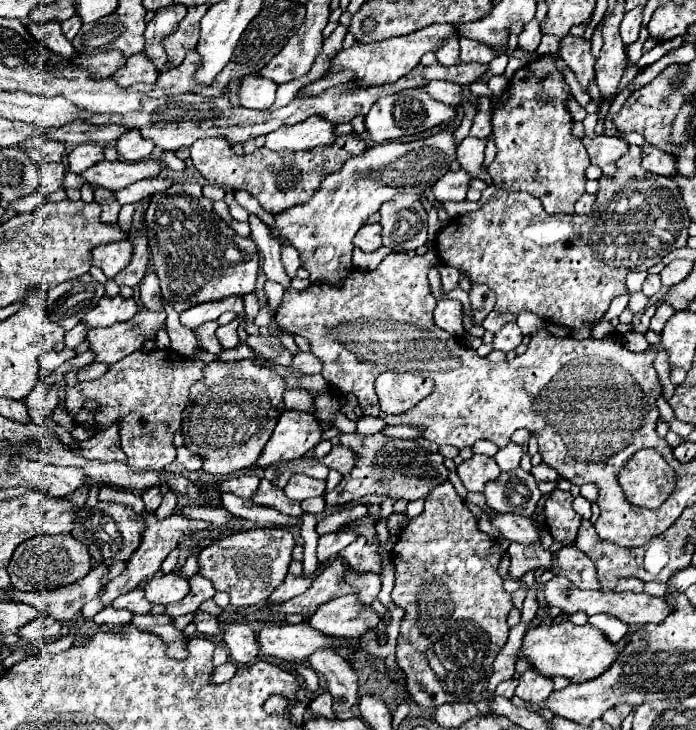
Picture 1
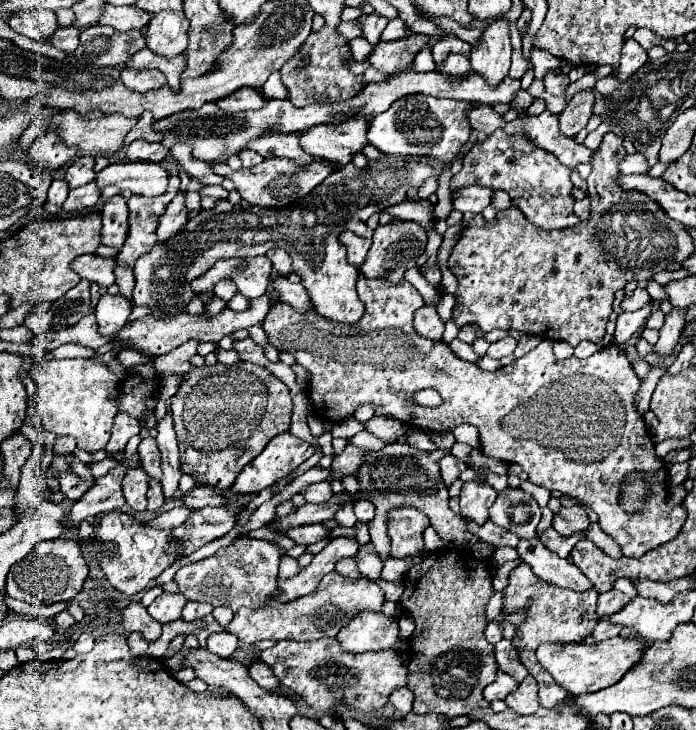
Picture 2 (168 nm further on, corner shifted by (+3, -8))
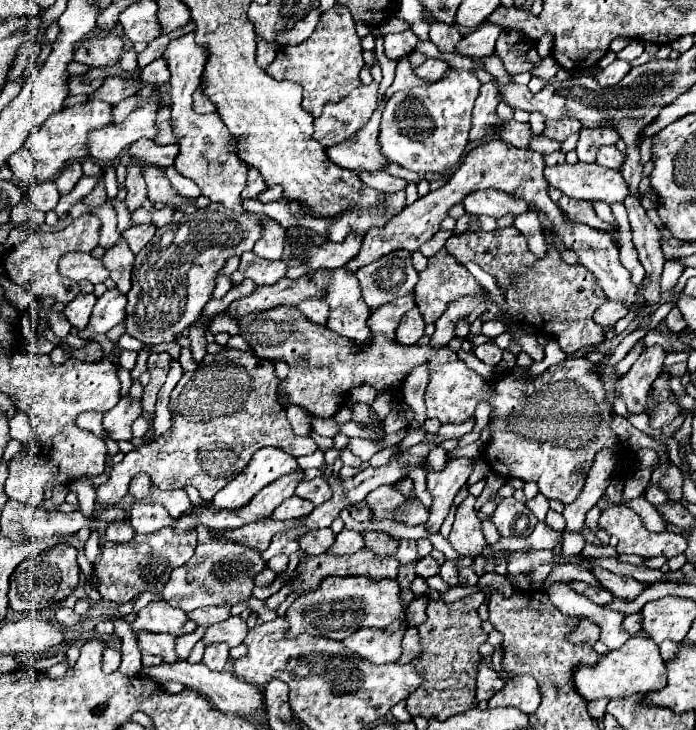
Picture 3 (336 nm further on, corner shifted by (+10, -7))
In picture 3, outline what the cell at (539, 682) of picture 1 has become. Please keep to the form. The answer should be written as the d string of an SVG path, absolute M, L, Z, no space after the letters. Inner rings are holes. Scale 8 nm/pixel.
M520 674L516 678L508 678L506 686L500 692L496 692L488 704L490 708L514 706L524 714L532 714L540 704L540 690L530 674Z

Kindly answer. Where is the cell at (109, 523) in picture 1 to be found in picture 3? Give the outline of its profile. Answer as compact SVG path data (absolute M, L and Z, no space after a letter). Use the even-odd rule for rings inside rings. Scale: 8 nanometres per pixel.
M160 528L150 534L136 534L128 542L112 542L112 548L106 548L108 544L104 544L102 556L96 562L94 570L100 580L98 584L100 596L124 604L144 590L162 590L174 566L182 566L182 562L188 562L192 558L196 544L198 544L196 532L174 534L170 528Z

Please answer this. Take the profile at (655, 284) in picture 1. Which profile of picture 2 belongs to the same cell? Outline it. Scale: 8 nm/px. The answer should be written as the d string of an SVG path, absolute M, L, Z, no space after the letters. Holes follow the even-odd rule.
M635 289L633 293L627 293L625 299L621 301L621 311L637 311L649 301L649 293L645 289Z

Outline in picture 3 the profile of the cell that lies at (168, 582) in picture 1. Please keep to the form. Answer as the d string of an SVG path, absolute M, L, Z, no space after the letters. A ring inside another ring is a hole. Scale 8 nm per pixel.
M152 600L144 606L136 620L132 622L132 630L148 630L148 632L166 632L166 634L190 634L196 630L192 622L188 622L186 614L178 608L172 608L166 600Z

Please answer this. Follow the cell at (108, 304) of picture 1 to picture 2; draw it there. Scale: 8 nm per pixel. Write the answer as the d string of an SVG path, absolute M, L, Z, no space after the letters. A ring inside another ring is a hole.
M103 295L95 307L97 331L101 335L115 335L121 327L125 327L127 317L133 311L133 303L119 295Z

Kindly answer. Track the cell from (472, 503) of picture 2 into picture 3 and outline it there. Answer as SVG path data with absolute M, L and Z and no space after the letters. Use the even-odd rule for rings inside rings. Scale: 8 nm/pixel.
M468 494L466 500L456 508L456 520L450 532L450 542L460 556L480 556L486 546L478 512L474 508L474 496Z

